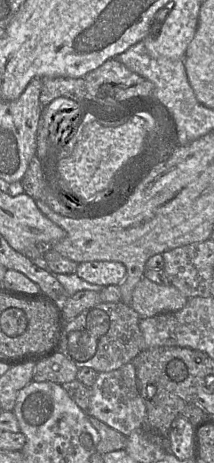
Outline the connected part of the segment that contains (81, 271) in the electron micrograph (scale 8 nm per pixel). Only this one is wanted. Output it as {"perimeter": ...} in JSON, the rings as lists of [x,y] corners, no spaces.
{"perimeter":[[[90,261],[79,263],[76,274],[95,285],[119,285],[127,275],[127,268],[120,262]]]}

